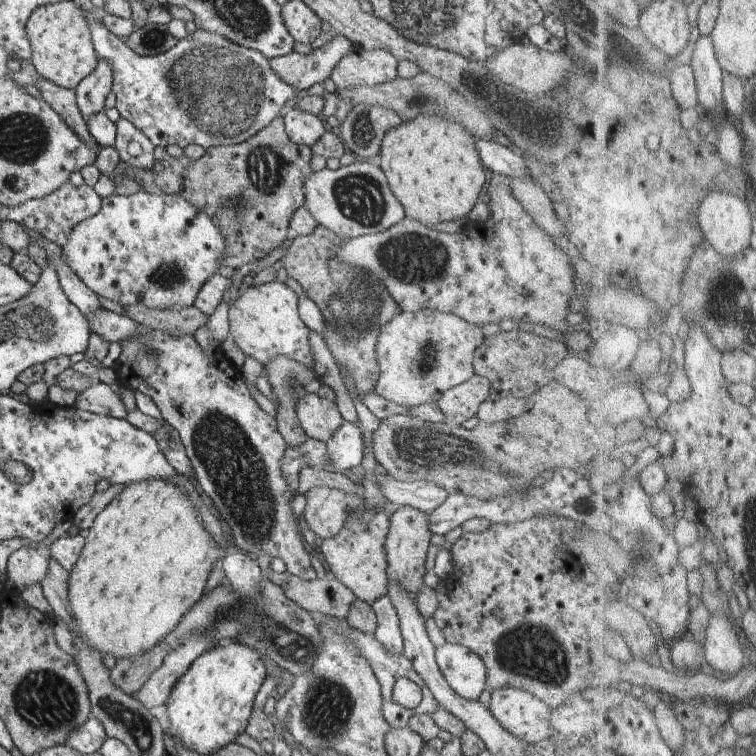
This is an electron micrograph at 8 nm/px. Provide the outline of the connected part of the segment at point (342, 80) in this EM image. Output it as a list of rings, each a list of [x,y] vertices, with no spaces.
[[[365,46],[348,53],[334,67],[330,78],[338,89],[366,86],[395,79],[398,61],[390,51],[370,51]]]

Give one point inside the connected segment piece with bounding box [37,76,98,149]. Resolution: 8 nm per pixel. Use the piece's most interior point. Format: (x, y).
(63, 100)

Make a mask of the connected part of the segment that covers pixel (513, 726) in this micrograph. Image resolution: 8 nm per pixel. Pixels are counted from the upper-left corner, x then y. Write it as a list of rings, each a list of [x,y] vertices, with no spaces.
[[[514,687],[491,689],[489,710],[504,730],[507,730],[512,736],[523,739],[526,744],[540,742],[550,734],[549,706],[545,701],[538,700],[537,695],[529,690]]]

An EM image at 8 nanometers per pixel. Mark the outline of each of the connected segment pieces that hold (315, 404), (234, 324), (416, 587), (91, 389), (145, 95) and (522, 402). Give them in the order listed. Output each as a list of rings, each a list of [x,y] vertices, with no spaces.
[[[307,394],[295,409],[307,436],[323,443],[332,438],[344,421],[336,403],[315,394]]]
[[[271,281],[252,285],[229,306],[229,334],[240,352],[265,366],[275,356],[289,356],[314,370],[313,352],[308,344],[310,329],[299,315],[299,296],[285,283]]]
[[[404,504],[402,507],[395,508],[394,514],[389,518],[389,531],[385,540],[387,577],[401,587],[415,602],[425,586],[423,581],[426,574],[424,564],[426,564],[426,554],[430,548],[430,537],[433,534],[429,529],[427,513],[408,504]]]
[[[94,381],[78,392],[75,407],[83,411],[110,415],[117,419],[124,419],[127,415],[126,406],[120,397],[114,393],[111,385]]]
[[[85,10],[87,16],[91,39],[93,47],[95,48],[98,58],[106,59],[110,61],[113,66],[113,90],[116,95],[116,105],[118,112],[121,114],[122,119],[129,120],[142,134],[148,137],[148,140],[152,141],[152,144],[160,146],[160,148],[168,148],[171,144],[178,145],[181,149],[185,149],[190,145],[200,145],[205,149],[213,147],[214,145],[235,145],[249,139],[252,135],[255,135],[259,130],[262,130],[267,124],[270,124],[276,116],[279,115],[280,109],[285,106],[287,101],[292,97],[302,96],[300,90],[295,86],[288,84],[279,77],[270,66],[270,60],[268,60],[260,51],[243,47],[225,36],[219,35],[214,31],[207,31],[202,28],[198,28],[192,34],[188,34],[186,38],[180,39],[170,50],[165,53],[160,53],[151,57],[144,57],[143,55],[136,54],[125,42],[125,40],[118,38],[115,34],[112,34],[104,25],[98,22],[98,19],[92,17],[89,11]]]
[[[503,395],[493,401],[487,398],[480,403],[476,415],[482,422],[488,422],[488,424],[497,423],[520,416],[527,410],[526,402],[527,398],[516,398],[510,395]]]

